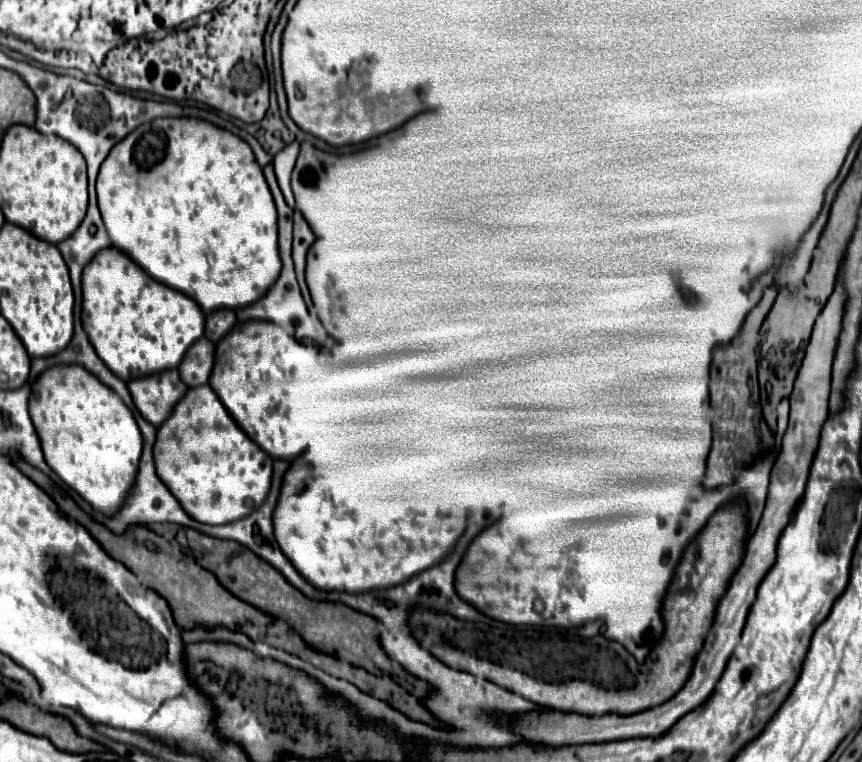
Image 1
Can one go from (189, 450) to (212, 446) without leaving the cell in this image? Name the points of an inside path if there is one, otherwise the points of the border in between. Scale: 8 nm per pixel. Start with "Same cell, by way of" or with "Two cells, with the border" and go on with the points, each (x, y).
Same cell, by way of (201, 449)

